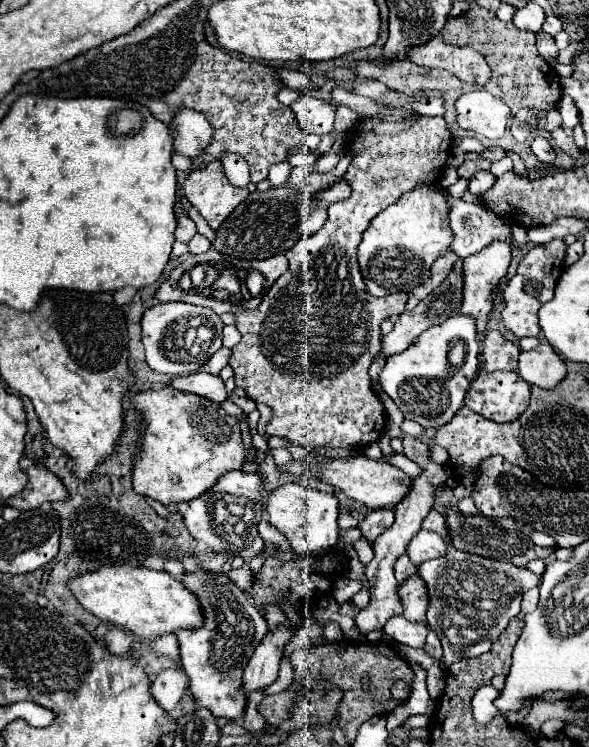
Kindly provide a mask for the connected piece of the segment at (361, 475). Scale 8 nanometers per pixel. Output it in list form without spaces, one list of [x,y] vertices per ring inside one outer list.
[[[304,449],[304,459],[306,459],[307,467],[299,476],[300,485],[307,485],[310,479],[324,481],[324,483],[332,485],[334,489],[342,491],[346,497],[350,497],[370,509],[394,509],[396,503],[400,503],[410,491],[410,477],[386,461],[374,461],[374,459],[368,459],[366,455],[316,457],[316,455],[312,455],[312,449]]]

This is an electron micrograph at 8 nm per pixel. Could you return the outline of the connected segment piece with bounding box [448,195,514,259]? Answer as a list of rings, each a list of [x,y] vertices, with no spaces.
[[[448,195],[450,203],[450,227],[454,231],[452,251],[456,251],[462,259],[482,251],[496,239],[514,243],[510,233],[510,223],[500,215],[492,213],[484,205],[466,203]]]

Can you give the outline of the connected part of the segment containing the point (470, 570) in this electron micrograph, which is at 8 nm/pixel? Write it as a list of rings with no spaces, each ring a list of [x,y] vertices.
[[[448,547],[442,559],[418,565],[416,573],[422,575],[422,581],[426,581],[428,587],[430,605],[426,619],[428,627],[438,635],[444,647],[444,659],[440,663],[442,669],[452,661],[478,657],[490,651],[492,641],[496,641],[510,619],[520,613],[522,593],[536,587],[540,581],[540,577],[530,569],[518,569],[512,563],[470,555],[452,547]]]

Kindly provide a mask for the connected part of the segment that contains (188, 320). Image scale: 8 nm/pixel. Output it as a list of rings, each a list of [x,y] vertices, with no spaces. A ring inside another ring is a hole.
[[[158,303],[142,317],[146,363],[158,373],[190,375],[222,347],[222,319],[214,311],[192,303]]]

